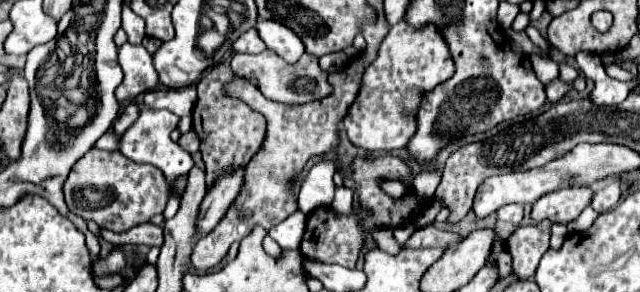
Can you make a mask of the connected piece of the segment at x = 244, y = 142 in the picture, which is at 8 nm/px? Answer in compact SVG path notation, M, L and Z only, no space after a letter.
M220 63L206 77L202 77L200 83L196 85L198 101L192 111L192 129L200 137L200 153L206 163L208 187L212 185L212 181L218 173L228 171L232 167L246 165L260 151L260 147L266 139L264 115L252 111L250 107L246 107L246 103L242 103L238 99L224 97L222 87L232 77L234 77L234 73L230 71L230 67Z

